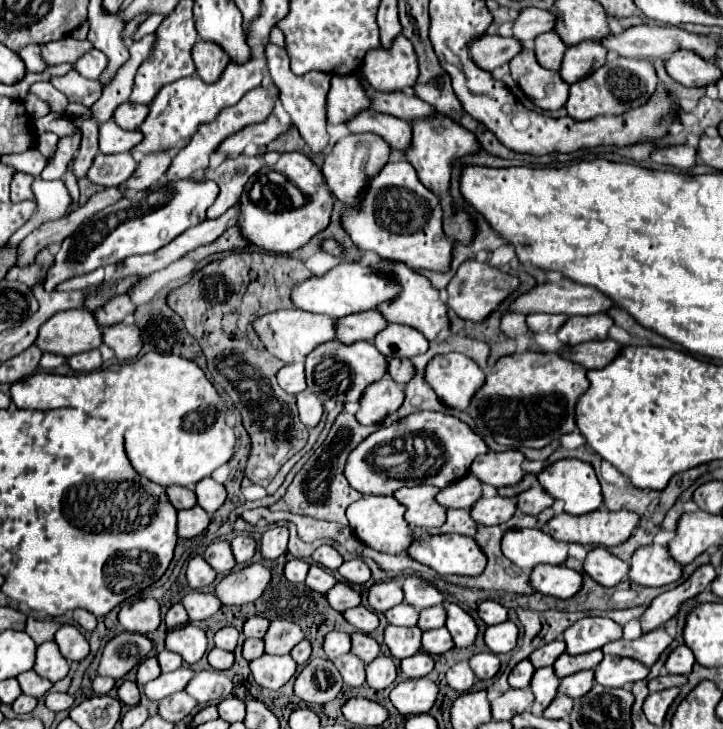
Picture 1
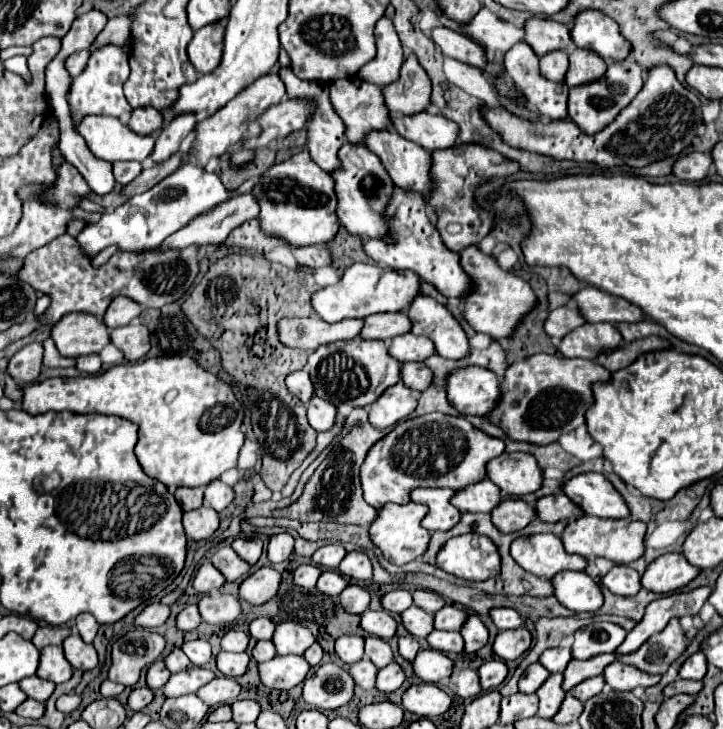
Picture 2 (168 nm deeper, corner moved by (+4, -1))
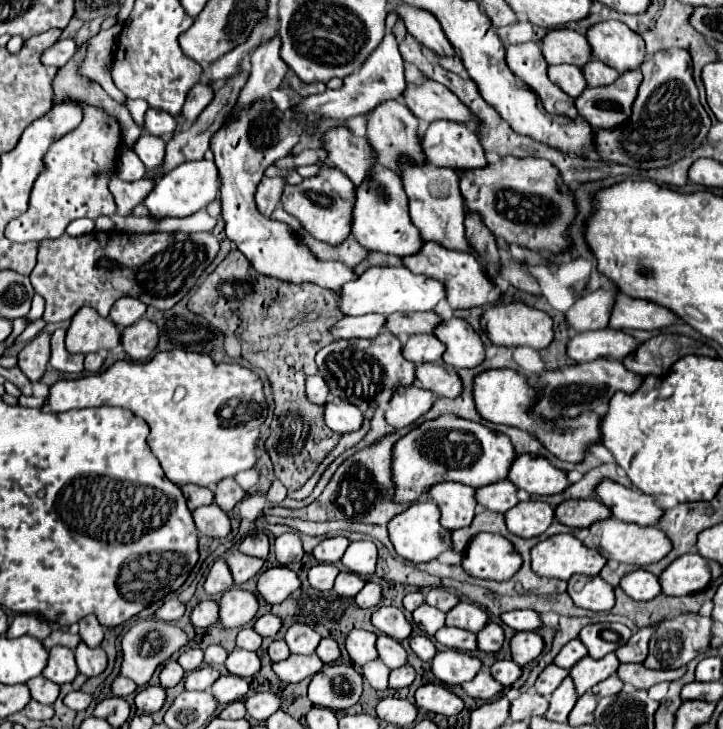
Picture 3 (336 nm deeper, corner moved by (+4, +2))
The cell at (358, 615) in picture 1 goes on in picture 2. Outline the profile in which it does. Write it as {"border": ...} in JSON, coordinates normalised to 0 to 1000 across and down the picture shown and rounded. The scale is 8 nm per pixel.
{"border":[[[503,837],[498,842],[498,848],[501,848],[501,853],[498,853],[501,864],[515,870],[515,872],[534,878],[534,875],[542,875],[548,870],[548,853],[534,837],[523,837],[523,840]]]}

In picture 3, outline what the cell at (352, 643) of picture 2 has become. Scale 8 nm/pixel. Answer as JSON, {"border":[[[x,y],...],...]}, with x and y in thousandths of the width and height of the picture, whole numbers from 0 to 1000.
{"border":[[[490,863],[481,874],[479,874],[479,890],[484,896],[484,904],[495,912],[506,912],[509,907],[523,904],[523,893],[520,893],[520,868],[515,866],[503,866],[503,863]]]}

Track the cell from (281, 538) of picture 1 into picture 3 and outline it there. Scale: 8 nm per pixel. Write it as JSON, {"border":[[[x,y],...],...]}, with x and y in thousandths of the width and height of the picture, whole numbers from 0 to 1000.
{"border":[[[412,731],[387,734],[379,745],[379,756],[382,756],[382,767],[387,775],[401,775],[420,764],[420,753],[418,753]]]}

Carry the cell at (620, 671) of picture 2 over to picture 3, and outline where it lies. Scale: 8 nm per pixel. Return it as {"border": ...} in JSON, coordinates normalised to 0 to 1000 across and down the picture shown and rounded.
{"border":[[[858,912],[855,915],[855,929],[863,937],[877,940],[880,945],[899,945],[902,940],[916,937],[916,934],[927,937],[927,934],[941,931],[946,923],[949,923],[949,915],[941,915],[935,920],[905,920],[891,912]]]}

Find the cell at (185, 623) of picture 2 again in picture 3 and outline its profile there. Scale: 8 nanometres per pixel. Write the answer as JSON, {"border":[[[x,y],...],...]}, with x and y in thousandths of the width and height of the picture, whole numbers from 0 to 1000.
{"border":[[[290,822],[290,824],[277,824],[277,827],[268,833],[263,849],[266,849],[266,857],[268,857],[268,860],[285,863],[285,860],[302,855],[302,849],[304,849],[304,833],[302,833],[302,827],[293,824],[293,822]]]}

